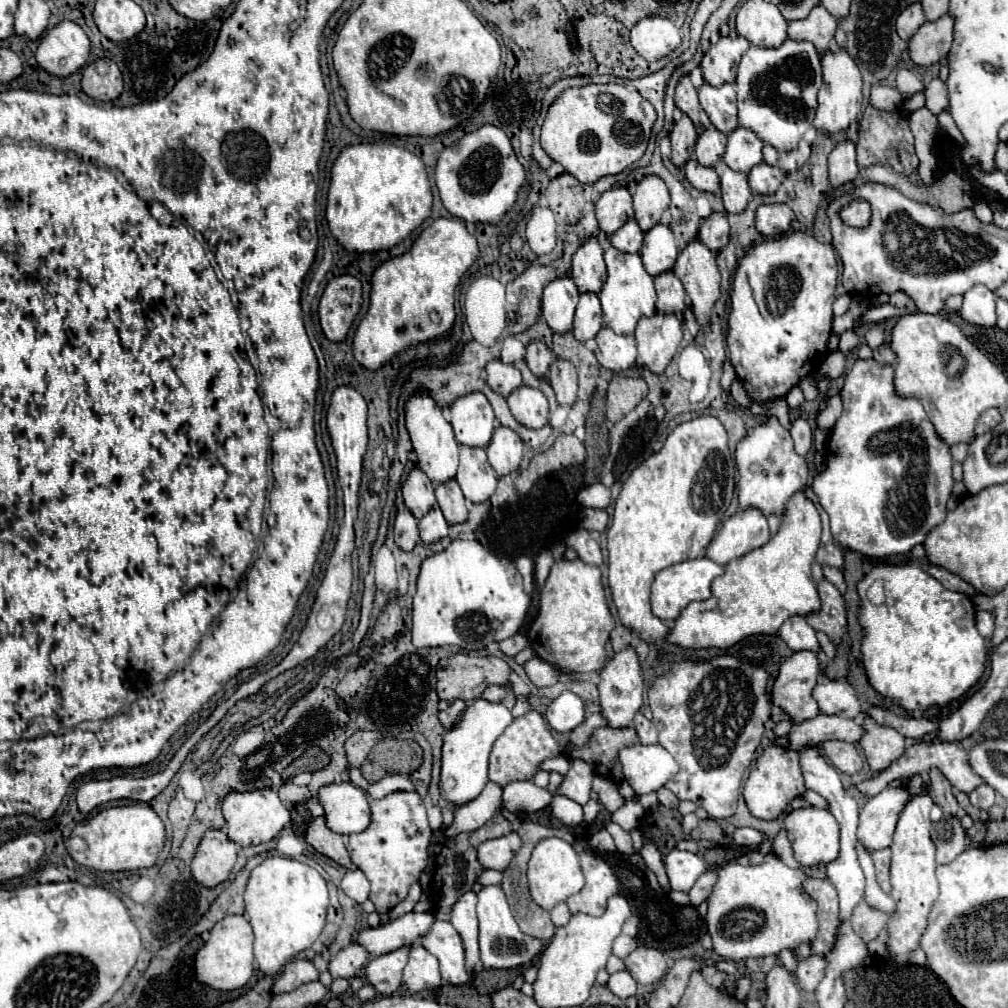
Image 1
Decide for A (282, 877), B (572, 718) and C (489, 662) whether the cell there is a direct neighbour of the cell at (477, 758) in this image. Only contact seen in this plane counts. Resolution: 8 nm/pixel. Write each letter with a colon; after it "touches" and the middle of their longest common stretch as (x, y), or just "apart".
A: apart
B: apart
C: touches (474, 699)

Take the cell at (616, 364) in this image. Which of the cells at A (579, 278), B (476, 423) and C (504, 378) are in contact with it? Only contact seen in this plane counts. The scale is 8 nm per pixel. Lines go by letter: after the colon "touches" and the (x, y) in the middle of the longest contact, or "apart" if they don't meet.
A: apart
B: apart
C: apart

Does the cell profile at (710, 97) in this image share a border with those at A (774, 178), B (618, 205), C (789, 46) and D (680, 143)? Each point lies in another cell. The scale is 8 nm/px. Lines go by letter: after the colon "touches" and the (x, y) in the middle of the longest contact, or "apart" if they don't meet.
A: apart
B: apart
C: touches (736, 103)
D: apart

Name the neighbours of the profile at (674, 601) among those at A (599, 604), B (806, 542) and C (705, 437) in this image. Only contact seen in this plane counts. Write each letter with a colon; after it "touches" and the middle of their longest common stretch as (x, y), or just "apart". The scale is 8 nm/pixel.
A: apart
B: touches (701, 599)
C: touches (654, 578)

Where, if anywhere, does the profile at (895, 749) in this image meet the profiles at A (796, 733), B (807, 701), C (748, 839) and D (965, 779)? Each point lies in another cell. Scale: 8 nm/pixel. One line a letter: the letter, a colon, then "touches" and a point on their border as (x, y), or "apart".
A: touches (862, 729)
B: apart
C: apart
D: touches (894, 760)

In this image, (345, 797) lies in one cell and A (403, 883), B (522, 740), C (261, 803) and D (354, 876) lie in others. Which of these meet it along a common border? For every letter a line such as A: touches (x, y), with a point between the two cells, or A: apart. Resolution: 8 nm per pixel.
A: touches (369, 819)
B: apart
C: apart
D: apart

